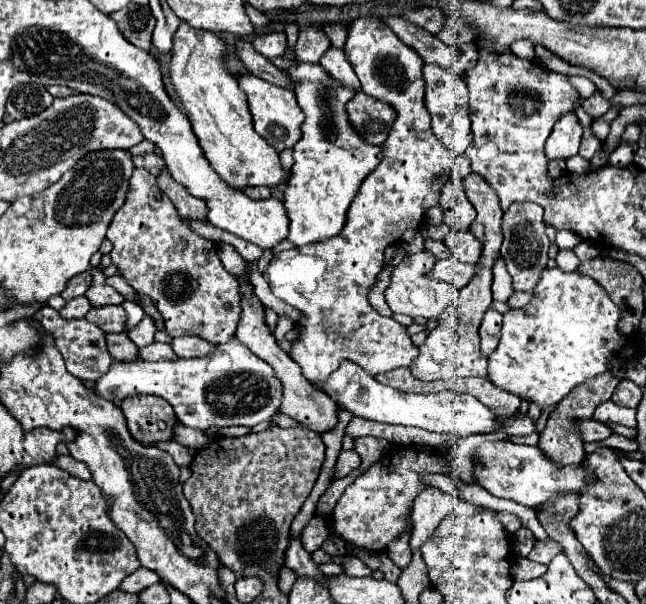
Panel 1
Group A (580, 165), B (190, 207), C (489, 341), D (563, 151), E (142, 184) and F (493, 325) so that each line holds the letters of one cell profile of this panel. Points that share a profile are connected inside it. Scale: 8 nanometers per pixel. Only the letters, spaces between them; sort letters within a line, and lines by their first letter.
A
B
C F
D
E

